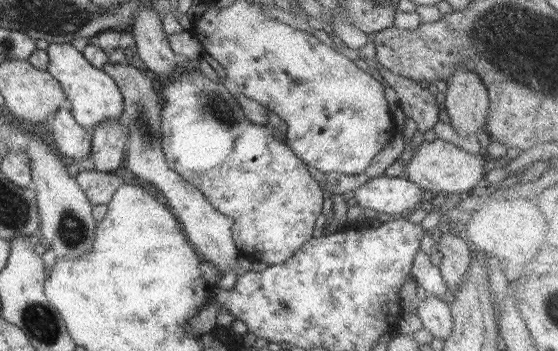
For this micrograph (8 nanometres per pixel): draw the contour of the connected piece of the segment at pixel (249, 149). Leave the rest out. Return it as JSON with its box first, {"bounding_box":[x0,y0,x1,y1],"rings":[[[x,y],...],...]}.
{"bounding_box":[160,69,327,266],"rings":[[[188,69],[182,72],[178,78],[170,77],[166,84],[161,86],[160,99],[162,99],[162,110],[160,110],[161,119],[161,133],[160,147],[162,147],[162,155],[166,165],[170,170],[180,175],[186,182],[195,186],[205,197],[206,200],[214,207],[214,210],[220,212],[220,214],[227,216],[231,219],[232,230],[231,237],[238,250],[238,253],[242,257],[246,257],[251,263],[263,263],[267,266],[273,264],[280,264],[284,260],[288,260],[294,252],[298,250],[306,242],[312,238],[312,228],[314,228],[314,222],[316,218],[320,216],[320,210],[324,196],[327,193],[324,191],[321,183],[316,182],[308,171],[303,160],[300,160],[286,142],[282,142],[274,138],[270,128],[266,125],[256,125],[247,122],[242,112],[242,108],[238,106],[235,96],[230,94],[228,90],[220,82],[214,82],[206,78],[200,71]]]}

